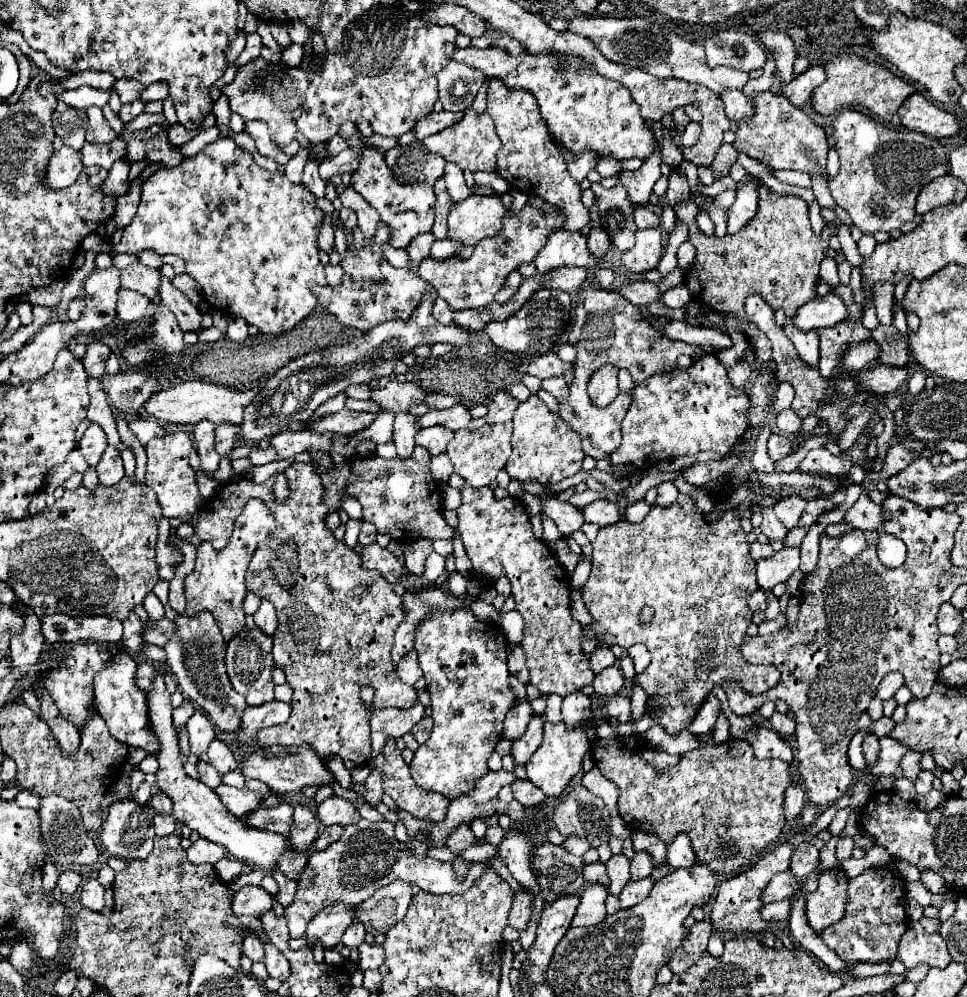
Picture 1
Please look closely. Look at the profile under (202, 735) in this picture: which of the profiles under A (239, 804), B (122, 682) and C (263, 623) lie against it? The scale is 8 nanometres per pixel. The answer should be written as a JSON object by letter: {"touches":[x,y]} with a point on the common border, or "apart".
{"A":"apart","B":"apart","C":"apart"}

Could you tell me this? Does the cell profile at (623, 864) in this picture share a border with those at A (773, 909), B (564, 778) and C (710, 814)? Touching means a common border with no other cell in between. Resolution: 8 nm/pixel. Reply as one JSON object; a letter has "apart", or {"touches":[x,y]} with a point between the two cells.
{"A":"apart","B":"apart","C":"apart"}

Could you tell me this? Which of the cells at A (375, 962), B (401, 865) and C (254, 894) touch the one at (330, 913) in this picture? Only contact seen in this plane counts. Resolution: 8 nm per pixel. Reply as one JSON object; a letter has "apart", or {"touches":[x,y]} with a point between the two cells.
{"A":"apart","B":{"touches":[324,909]},"C":"apart"}

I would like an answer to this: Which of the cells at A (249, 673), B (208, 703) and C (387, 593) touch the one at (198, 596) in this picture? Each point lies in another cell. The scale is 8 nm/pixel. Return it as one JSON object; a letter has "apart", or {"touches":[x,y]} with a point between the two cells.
{"A":{"touches":[235,636]},"B":{"touches":[215,621]},"C":{"touches":[260,541]}}

